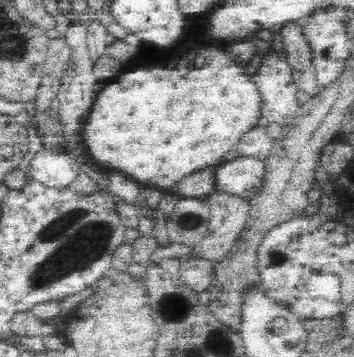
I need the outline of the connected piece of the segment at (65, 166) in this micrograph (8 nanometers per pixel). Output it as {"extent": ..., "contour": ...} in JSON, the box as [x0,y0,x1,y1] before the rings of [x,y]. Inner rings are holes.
{"extent":[28,149,80,189],"contour":[[[43,149],[34,155],[28,169],[35,180],[56,189],[68,188],[80,172],[69,154],[57,154]]]}

